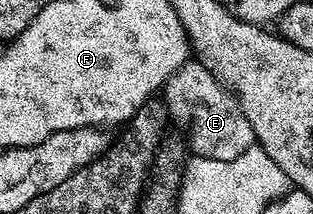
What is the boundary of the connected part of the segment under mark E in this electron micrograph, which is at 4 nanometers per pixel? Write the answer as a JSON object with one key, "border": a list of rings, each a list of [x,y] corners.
{"border":[[[196,59],[189,60],[162,87],[167,116],[188,127],[186,141],[195,156],[231,160],[255,144],[254,130],[240,109],[238,99],[218,83],[210,70]]]}

